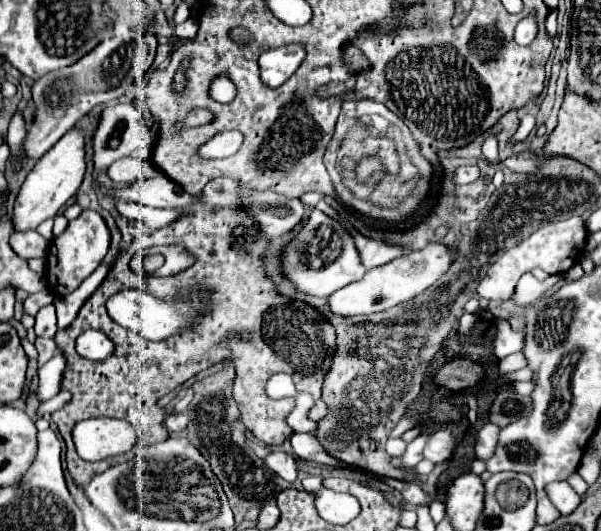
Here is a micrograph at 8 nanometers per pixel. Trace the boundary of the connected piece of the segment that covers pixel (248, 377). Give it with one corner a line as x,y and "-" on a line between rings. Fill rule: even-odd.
193,202
193,206
183,206
181,216
155,232
147,232
141,238
149,238
149,244
189,244
189,252
197,258
195,266
189,270
155,278
147,276
147,292
157,298
175,298
189,294
189,288
195,284
207,284
217,292
215,308
193,332
173,336
165,342
145,342
141,334
131,332
115,324
107,313
105,302
120,290
137,288
141,282
133,282
133,270
129,266
131,257
137,250
127,248
125,253
115,260
103,283
93,292
93,296
83,304
75,322
55,334
57,346
67,356
67,370
63,376
63,388
73,394
73,400
63,408
51,414
51,420
57,424
59,434
67,444
67,470
71,472
75,484
85,486
95,474
107,470
113,464
119,464
121,456
101,460
101,464
87,464
77,456
71,440
71,430
77,422
93,416
111,416
127,420
135,430
151,426
149,422
161,424
165,420
165,410
157,406
157,400
199,374
203,368
213,366
225,358
235,362
237,378
233,382
233,394
243,414
243,422
249,432
261,442
273,446
283,444
291,438
293,430
285,422
289,412
295,406
293,398
273,400
265,394
265,382
277,374
291,374
297,390
307,390
315,396
315,408
309,412
309,418
321,420
327,412
327,404
321,400
321,386
325,370
329,370
333,354
337,350
337,338
333,338
333,350
329,346
317,346
317,322
325,318
309,304
309,310
301,310
301,304
285,302
265,274
263,260
267,252
267,240
261,236
261,230
253,218
241,216
221,216
221,210
209,210
203,202
-
85,330
101,330
115,344
113,354
107,360
85,360
75,352
75,340

